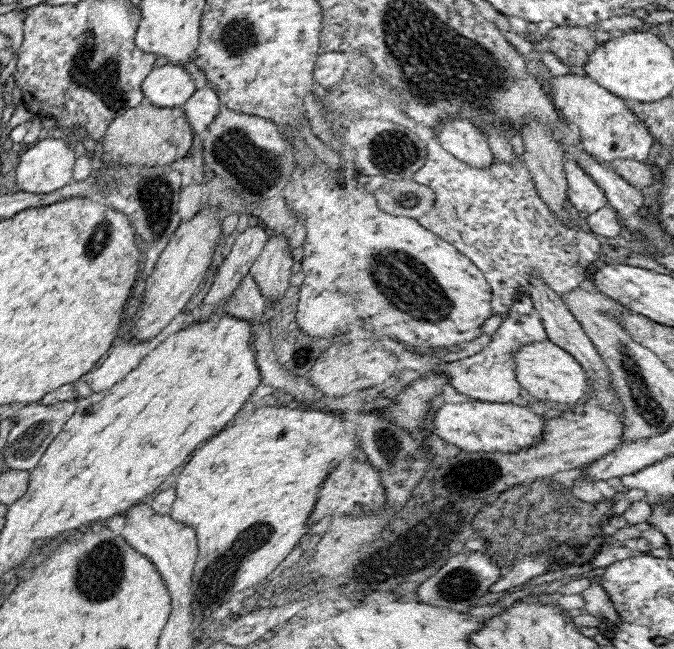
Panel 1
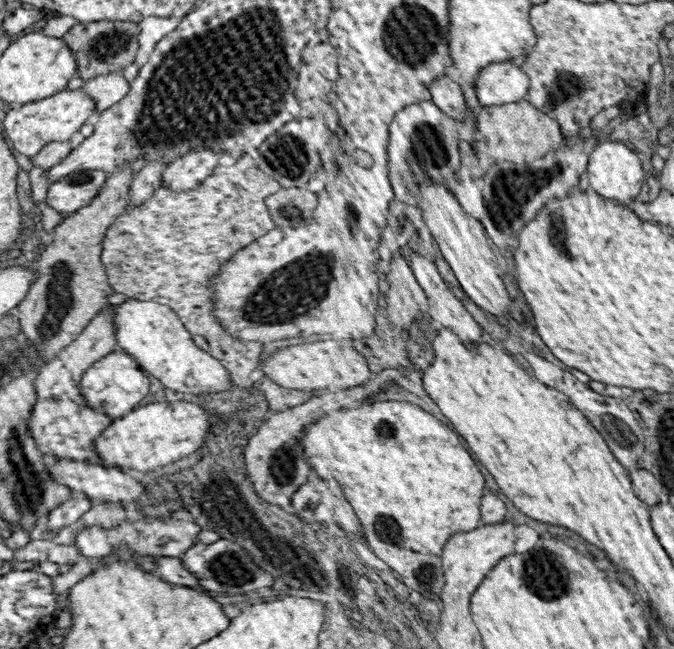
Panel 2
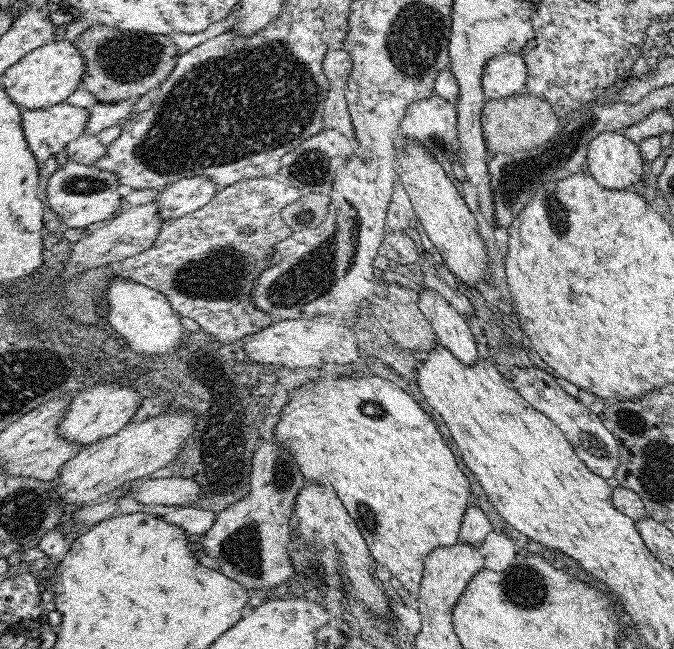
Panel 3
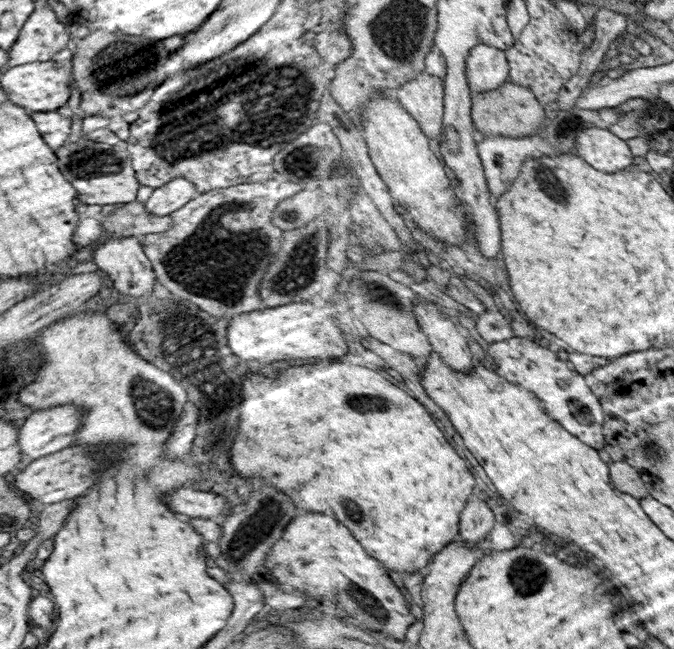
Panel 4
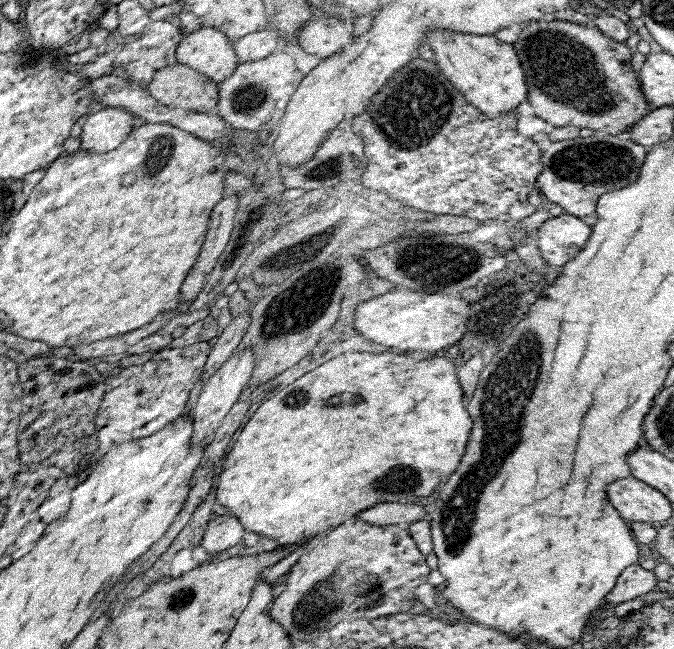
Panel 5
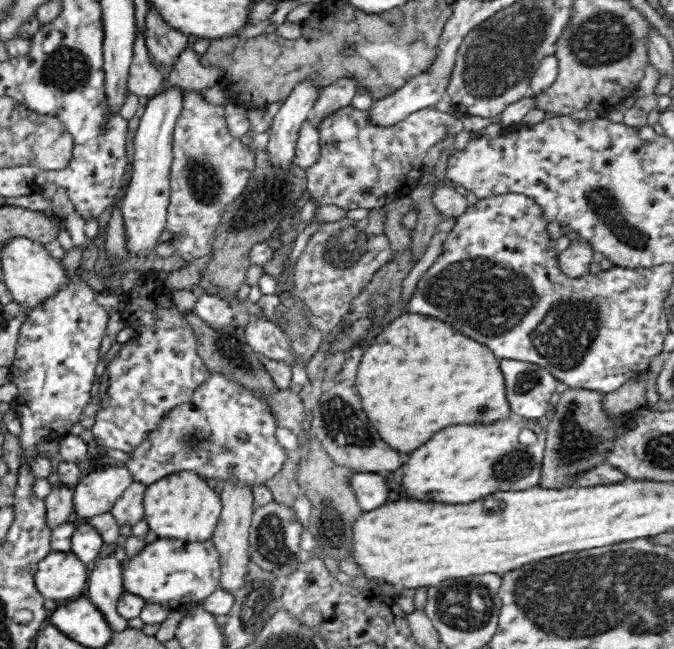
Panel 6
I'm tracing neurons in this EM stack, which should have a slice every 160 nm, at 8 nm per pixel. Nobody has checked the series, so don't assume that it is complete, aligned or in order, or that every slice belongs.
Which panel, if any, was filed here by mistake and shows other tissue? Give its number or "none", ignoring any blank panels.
6

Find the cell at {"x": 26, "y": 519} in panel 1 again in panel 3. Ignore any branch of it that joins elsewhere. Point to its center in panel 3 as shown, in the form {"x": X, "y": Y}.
{"x": 530, "y": 470}

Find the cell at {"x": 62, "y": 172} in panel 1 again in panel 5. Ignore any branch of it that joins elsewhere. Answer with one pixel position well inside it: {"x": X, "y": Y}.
{"x": 104, "y": 131}

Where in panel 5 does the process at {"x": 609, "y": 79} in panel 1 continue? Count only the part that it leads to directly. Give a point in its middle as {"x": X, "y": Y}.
{"x": 665, "y": 81}

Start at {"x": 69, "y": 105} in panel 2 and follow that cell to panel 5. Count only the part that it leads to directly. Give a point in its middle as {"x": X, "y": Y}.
{"x": 657, "y": 127}

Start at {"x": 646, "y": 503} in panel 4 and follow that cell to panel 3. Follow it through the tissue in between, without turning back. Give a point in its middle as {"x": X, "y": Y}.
{"x": 658, "y": 537}

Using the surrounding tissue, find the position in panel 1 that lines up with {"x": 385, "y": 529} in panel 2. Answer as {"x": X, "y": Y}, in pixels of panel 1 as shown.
{"x": 275, "y": 529}

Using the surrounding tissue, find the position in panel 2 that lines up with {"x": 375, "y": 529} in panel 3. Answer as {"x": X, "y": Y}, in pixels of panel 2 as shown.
{"x": 379, "y": 527}

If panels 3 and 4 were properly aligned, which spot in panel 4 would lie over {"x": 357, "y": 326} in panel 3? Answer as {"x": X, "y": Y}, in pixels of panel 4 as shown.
{"x": 346, "y": 323}

